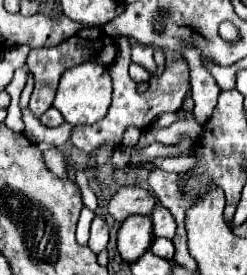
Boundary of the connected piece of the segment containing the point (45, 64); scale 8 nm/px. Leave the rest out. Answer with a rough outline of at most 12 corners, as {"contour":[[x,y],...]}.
{"contour":[[73,36],[59,46],[31,50],[35,76],[29,108],[39,118],[55,98],[59,78],[77,64],[117,58],[117,42]]}

